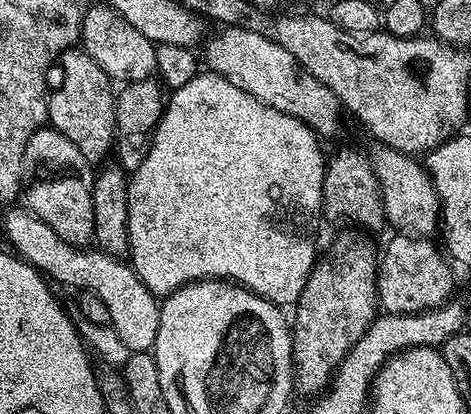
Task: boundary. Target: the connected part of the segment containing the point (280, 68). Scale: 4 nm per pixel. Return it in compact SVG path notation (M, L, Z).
M224 27L217 31L220 32L208 44L203 44L202 59L208 62L209 72L229 79L267 107L302 120L317 136L332 135L339 129L342 108L338 96L309 71L305 71L300 62L286 53L286 49L282 49L276 40L247 31L244 27Z

